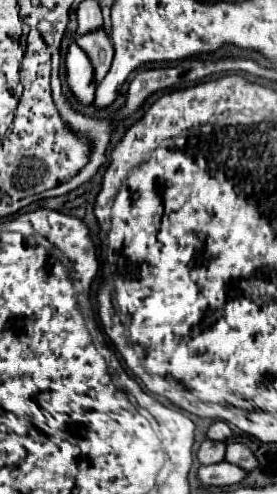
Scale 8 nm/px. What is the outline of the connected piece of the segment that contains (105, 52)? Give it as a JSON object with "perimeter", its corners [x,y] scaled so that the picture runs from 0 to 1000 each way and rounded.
{"perimeter":[[[343,59],[336,67],[285,71],[271,83],[321,111],[343,136],[343,164],[357,168],[386,152],[408,123],[408,107],[415,107],[394,71],[379,67],[379,59]]]}

